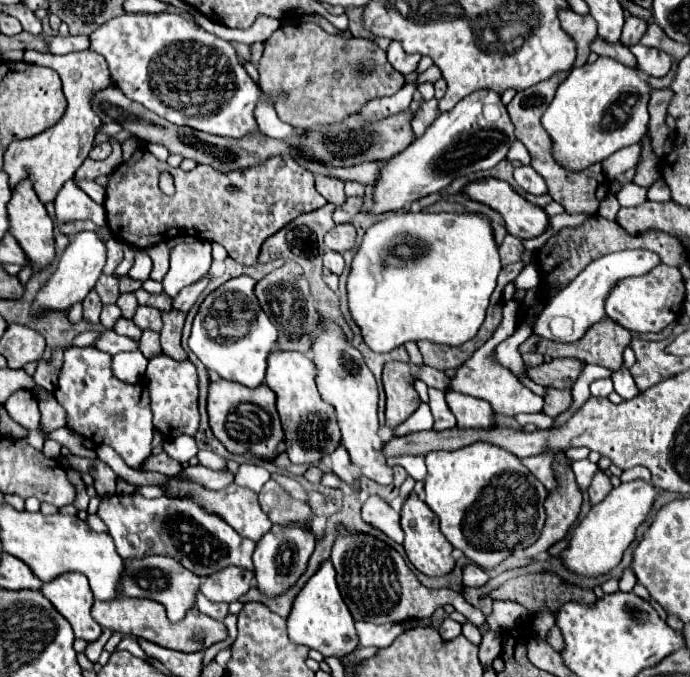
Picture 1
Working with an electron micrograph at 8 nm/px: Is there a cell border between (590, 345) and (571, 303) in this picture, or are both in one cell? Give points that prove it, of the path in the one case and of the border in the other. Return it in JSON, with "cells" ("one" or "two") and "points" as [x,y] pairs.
{"cells":"two","points":[[544,339],[558,343],[575,343],[577,340],[583,339],[583,336],[586,336],[586,333],[595,324],[603,323],[608,319]]}

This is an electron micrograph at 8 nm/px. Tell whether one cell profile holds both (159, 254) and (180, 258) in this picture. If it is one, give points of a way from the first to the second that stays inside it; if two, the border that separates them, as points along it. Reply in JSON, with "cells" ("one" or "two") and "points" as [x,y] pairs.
{"cells":"two","points":[[161,282],[163,281],[165,274],[167,274],[170,266],[171,244]]}

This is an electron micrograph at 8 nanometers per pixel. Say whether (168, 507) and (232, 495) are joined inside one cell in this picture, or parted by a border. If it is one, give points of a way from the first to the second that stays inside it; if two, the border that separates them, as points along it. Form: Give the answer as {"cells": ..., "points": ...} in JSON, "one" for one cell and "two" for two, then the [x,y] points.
{"cells":"two","points":[[165,496],[192,500],[192,503],[198,504],[210,515],[223,519],[243,538],[254,540],[256,543]]}

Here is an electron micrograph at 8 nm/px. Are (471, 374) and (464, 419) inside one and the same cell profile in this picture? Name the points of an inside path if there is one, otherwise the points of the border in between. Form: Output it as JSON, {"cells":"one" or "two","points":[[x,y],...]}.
{"cells":"two","points":[[451,389],[486,400],[491,405],[494,413]]}

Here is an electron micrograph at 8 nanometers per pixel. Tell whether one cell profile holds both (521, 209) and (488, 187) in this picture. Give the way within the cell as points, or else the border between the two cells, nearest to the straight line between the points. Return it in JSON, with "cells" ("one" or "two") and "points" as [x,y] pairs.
{"cells":"one","points":[[506,191]]}

